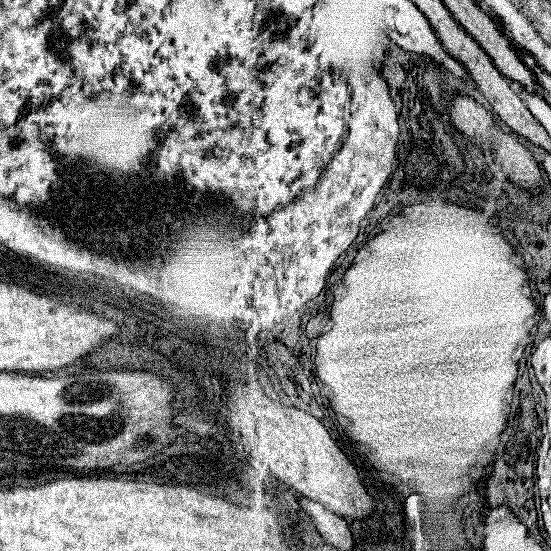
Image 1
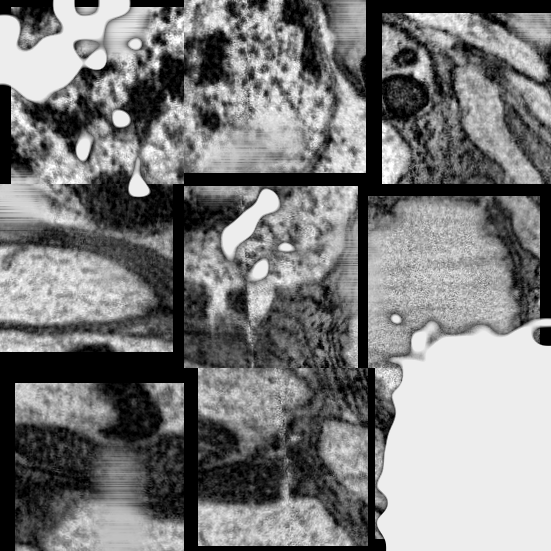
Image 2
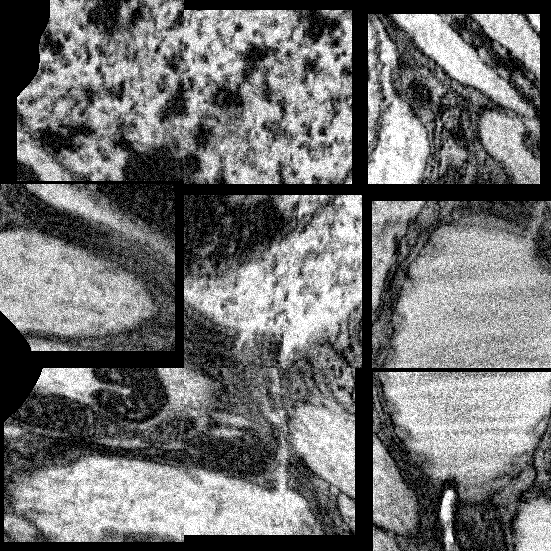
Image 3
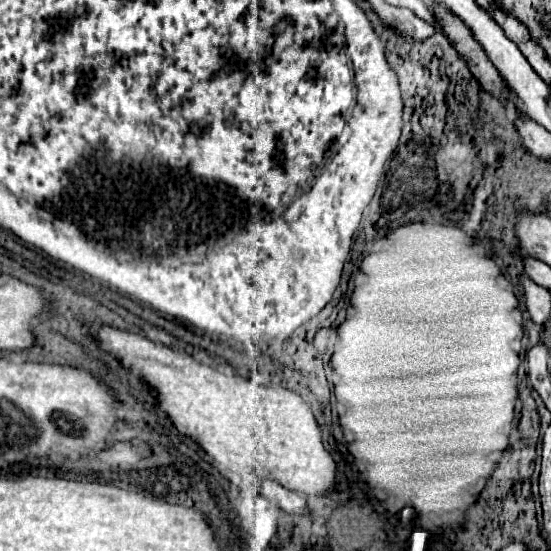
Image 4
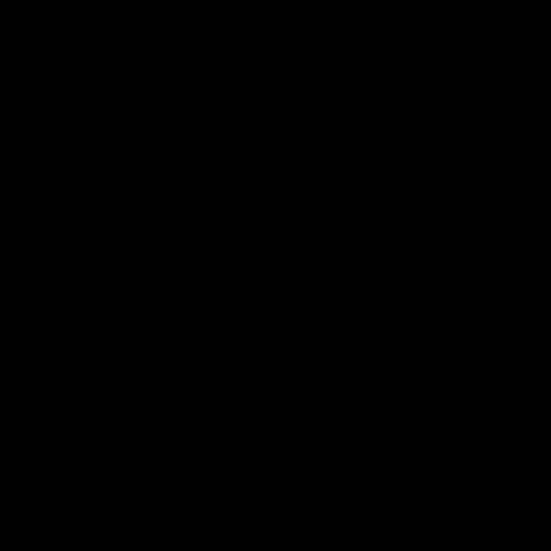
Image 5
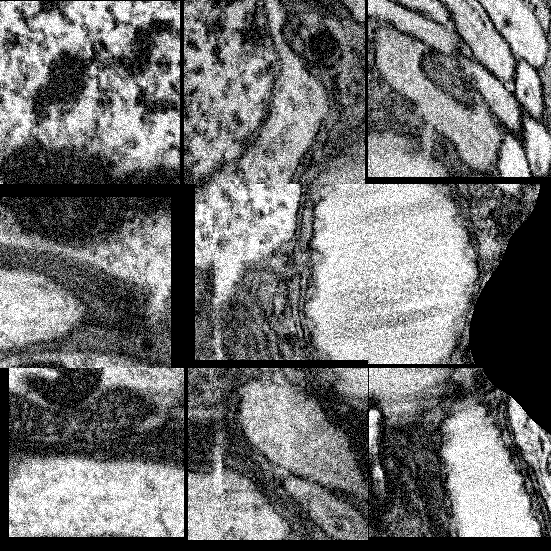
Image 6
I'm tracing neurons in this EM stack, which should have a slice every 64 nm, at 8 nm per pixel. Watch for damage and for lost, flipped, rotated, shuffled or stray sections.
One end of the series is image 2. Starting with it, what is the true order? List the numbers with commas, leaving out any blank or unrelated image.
2, 6, 3, 1, 4

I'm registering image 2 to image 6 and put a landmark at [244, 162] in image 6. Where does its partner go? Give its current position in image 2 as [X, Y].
[300, 198]

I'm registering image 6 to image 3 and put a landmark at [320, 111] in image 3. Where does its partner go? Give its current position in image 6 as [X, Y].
[220, 81]

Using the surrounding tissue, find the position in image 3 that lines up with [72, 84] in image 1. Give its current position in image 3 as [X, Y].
[131, 72]

